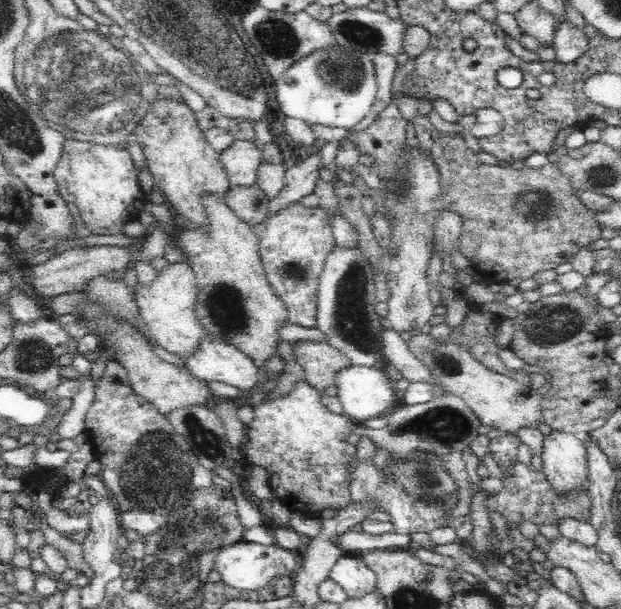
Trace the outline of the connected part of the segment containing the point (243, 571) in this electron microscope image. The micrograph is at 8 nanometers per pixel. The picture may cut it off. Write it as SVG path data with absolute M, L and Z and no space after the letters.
M246 539L224 548L218 548L216 558L214 558L215 570L222 576L222 581L232 588L244 592L267 588L275 579L287 575L294 578L295 572L300 566L299 562L300 553L292 551L290 548L282 548L276 542L268 546Z

